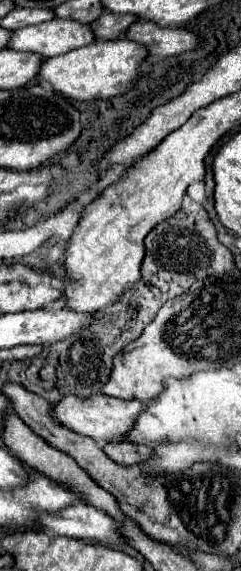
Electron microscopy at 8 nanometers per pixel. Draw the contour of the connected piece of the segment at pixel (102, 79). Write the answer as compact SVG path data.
M127 38L119 40L95 40L83 48L75 48L67 54L53 56L43 60L39 78L47 80L55 92L61 92L73 100L97 100L97 98L111 98L117 94L127 92L129 84L137 76L137 66L147 56L147 50L137 42L129 42Z

